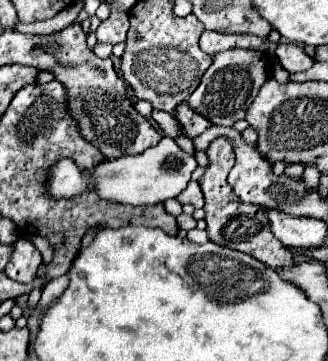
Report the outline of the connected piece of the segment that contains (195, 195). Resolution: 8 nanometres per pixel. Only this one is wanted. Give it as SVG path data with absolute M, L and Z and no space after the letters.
M190 181L188 183L188 187L180 193L180 197L176 197L182 205L186 205L186 203L192 203L196 209L200 209L200 207L204 207L204 197L202 197L202 191L200 191L200 185L198 185L198 181Z

